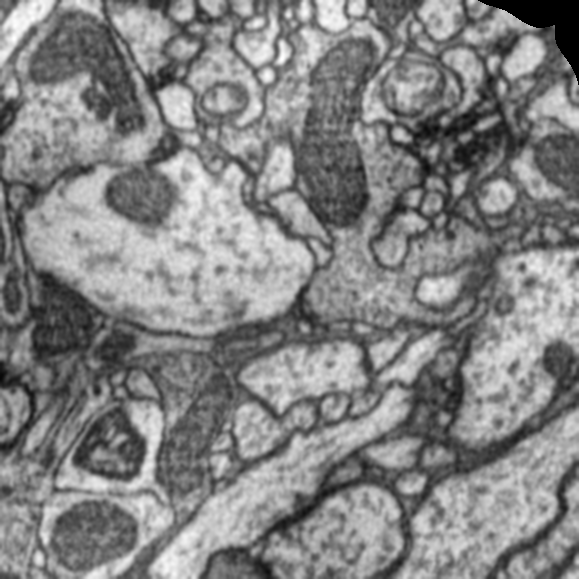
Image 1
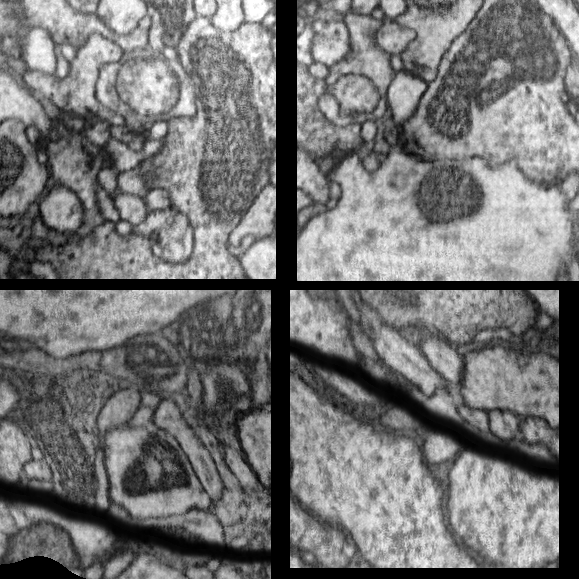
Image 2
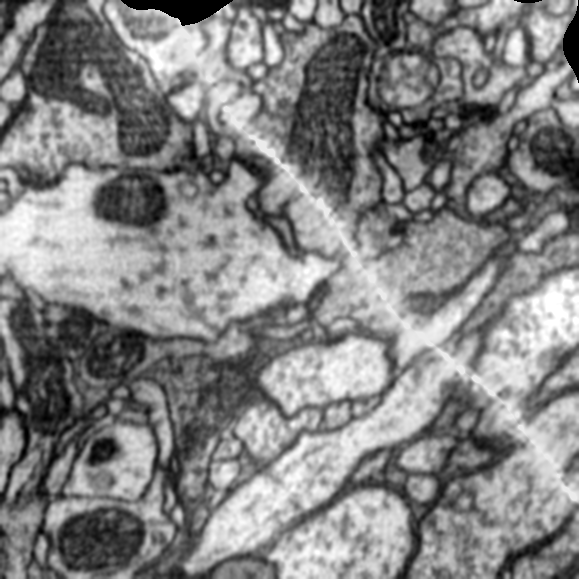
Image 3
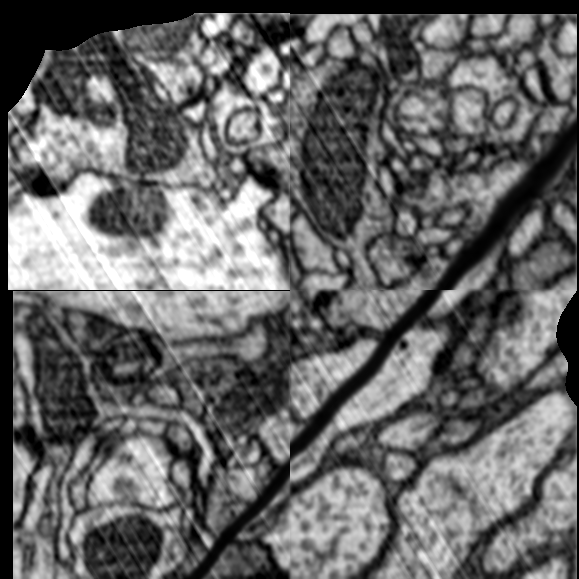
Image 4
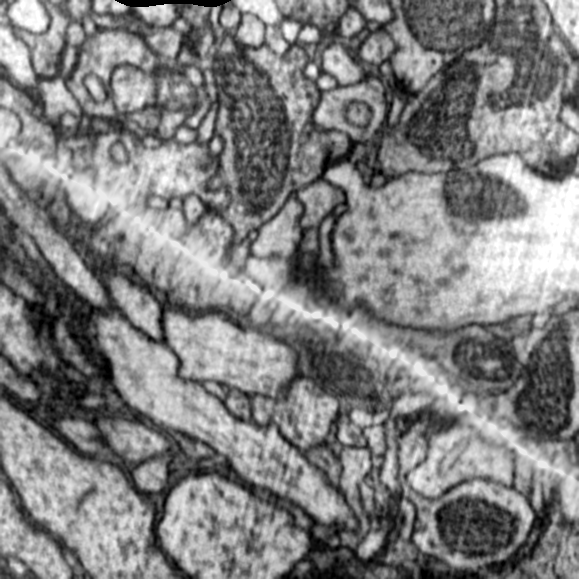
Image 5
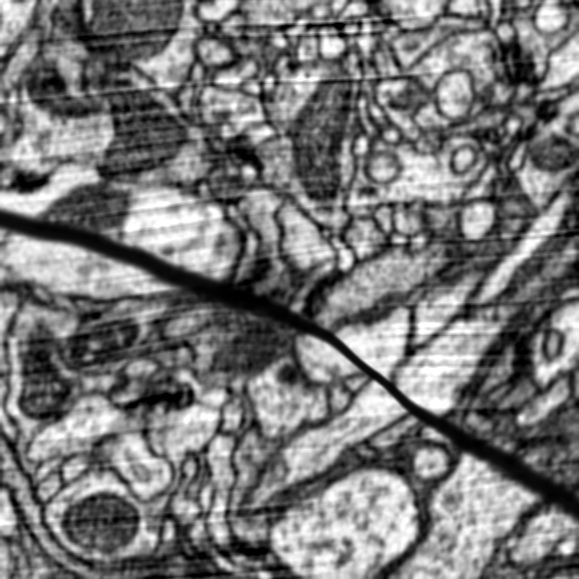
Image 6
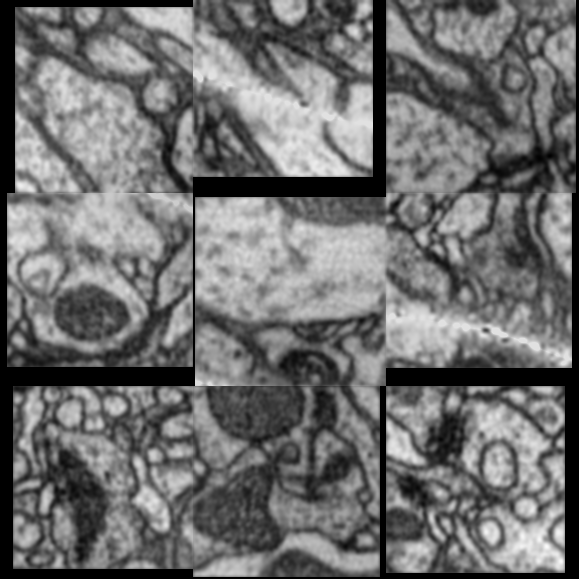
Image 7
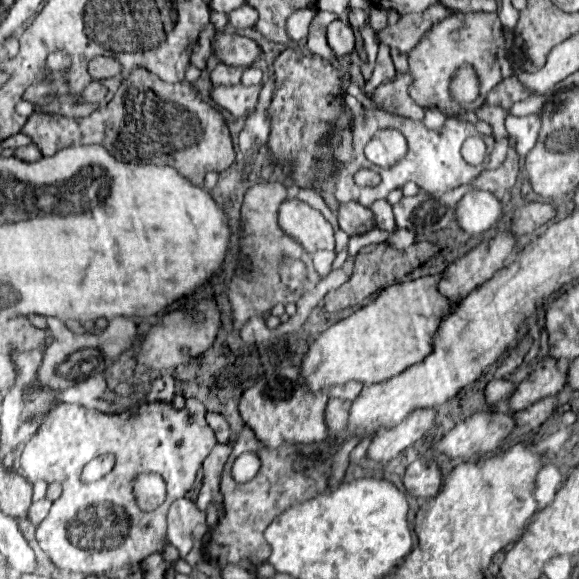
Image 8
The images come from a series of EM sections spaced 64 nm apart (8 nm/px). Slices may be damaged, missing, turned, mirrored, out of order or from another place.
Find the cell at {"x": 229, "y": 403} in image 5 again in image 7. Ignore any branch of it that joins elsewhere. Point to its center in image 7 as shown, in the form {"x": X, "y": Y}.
{"x": 420, "y": 22}

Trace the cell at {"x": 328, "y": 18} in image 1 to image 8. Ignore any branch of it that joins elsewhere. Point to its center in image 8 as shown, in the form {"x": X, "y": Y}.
{"x": 341, "y": 37}

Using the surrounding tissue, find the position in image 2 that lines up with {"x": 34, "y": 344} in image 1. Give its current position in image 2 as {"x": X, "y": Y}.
{"x": 232, "y": 354}

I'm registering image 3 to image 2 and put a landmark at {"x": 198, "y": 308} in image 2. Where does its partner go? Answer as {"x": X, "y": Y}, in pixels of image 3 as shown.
{"x": 73, "y": 305}

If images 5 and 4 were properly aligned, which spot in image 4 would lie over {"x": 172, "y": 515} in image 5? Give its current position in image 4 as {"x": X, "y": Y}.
{"x": 379, "y": 505}

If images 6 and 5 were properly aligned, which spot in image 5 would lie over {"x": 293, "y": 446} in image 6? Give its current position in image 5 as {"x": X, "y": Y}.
{"x": 283, "y": 453}

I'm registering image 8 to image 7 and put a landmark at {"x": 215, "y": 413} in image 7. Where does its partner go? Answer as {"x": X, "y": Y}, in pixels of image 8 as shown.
{"x": 175, "y": 27}

